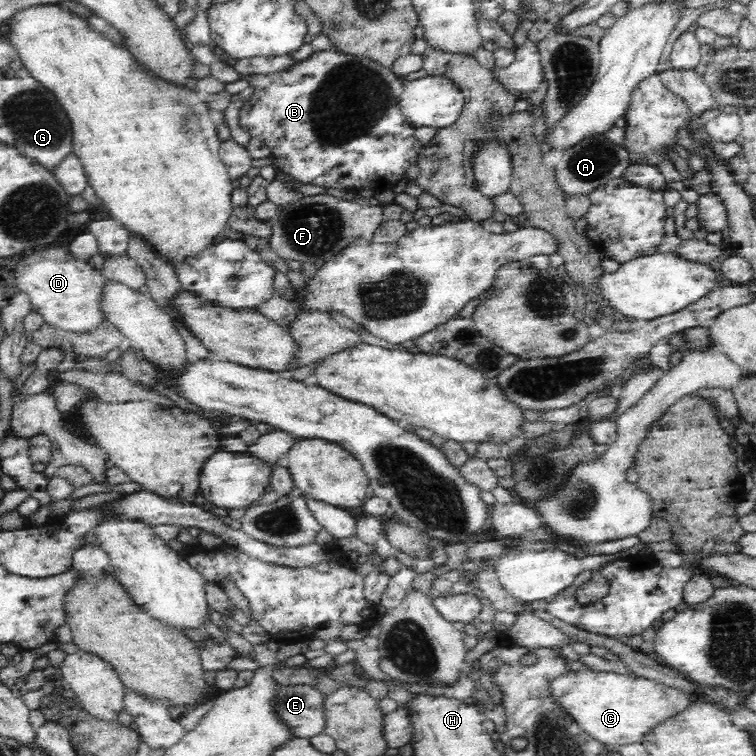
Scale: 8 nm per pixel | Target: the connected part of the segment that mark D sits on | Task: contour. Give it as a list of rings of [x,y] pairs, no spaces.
[[[68,246],[26,252],[14,266],[14,278],[17,290],[29,298],[31,310],[40,314],[45,323],[72,332],[88,332],[101,323],[97,300],[106,278],[100,269],[73,255]]]

